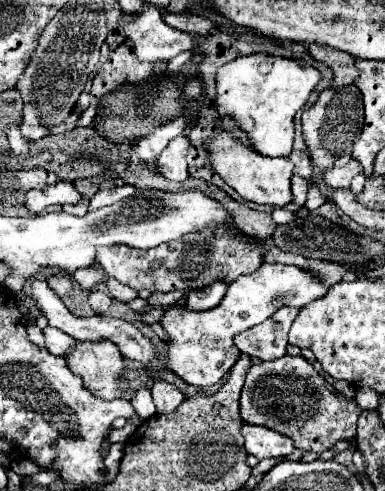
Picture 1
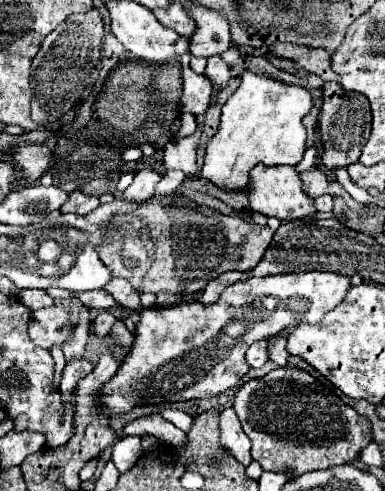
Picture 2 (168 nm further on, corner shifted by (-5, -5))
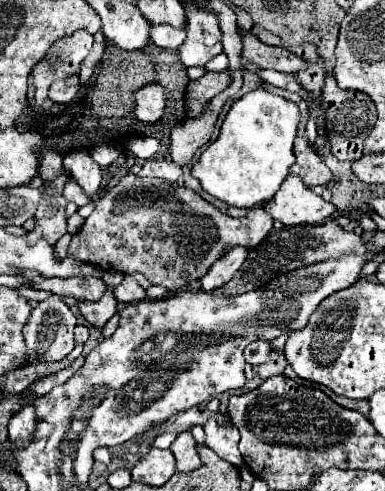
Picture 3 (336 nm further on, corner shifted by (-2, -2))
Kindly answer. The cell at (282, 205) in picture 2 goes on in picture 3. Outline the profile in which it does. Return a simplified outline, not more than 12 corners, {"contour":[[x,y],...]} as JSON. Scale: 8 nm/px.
{"contour":[[290,174],[264,206],[284,226],[322,224],[338,210]]}

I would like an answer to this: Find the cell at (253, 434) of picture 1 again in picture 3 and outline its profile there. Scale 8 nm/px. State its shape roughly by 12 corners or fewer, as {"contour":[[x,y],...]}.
{"contour":[[204,424],[206,446],[236,468],[244,466],[238,452],[238,428]]}

